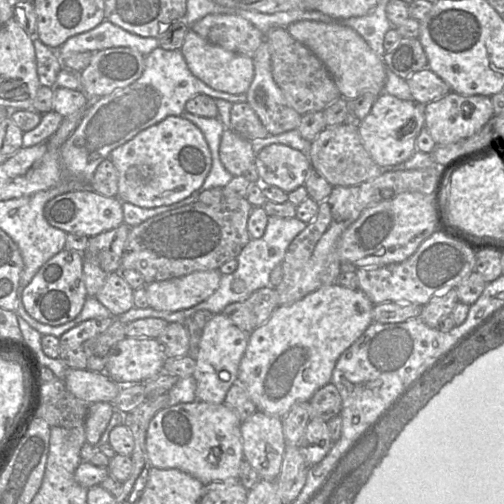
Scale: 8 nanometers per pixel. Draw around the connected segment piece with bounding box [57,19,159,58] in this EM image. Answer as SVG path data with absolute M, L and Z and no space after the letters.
M105 19L95 28L68 38L58 49L60 58L80 52L97 52L113 47L128 47L148 55L159 47L156 37L142 37Z

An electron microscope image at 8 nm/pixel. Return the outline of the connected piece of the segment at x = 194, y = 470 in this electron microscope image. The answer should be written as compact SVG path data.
M203 401L179 403L158 411L151 419L146 433L146 448L150 463L161 469L176 468L197 478L204 485L213 481L237 480L244 460L242 421L226 404L213 404Z

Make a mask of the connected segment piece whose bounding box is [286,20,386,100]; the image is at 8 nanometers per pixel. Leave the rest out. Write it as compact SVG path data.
M302 20L290 24L287 31L308 47L325 65L341 97L352 100L364 93L379 96L386 81L386 65L367 42L352 28L333 23Z

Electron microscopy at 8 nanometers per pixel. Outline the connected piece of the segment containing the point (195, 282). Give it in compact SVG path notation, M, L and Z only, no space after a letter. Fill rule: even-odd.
M218 270L195 271L188 275L146 284L150 308L158 311L180 311L194 307L208 299L219 287L222 274Z

